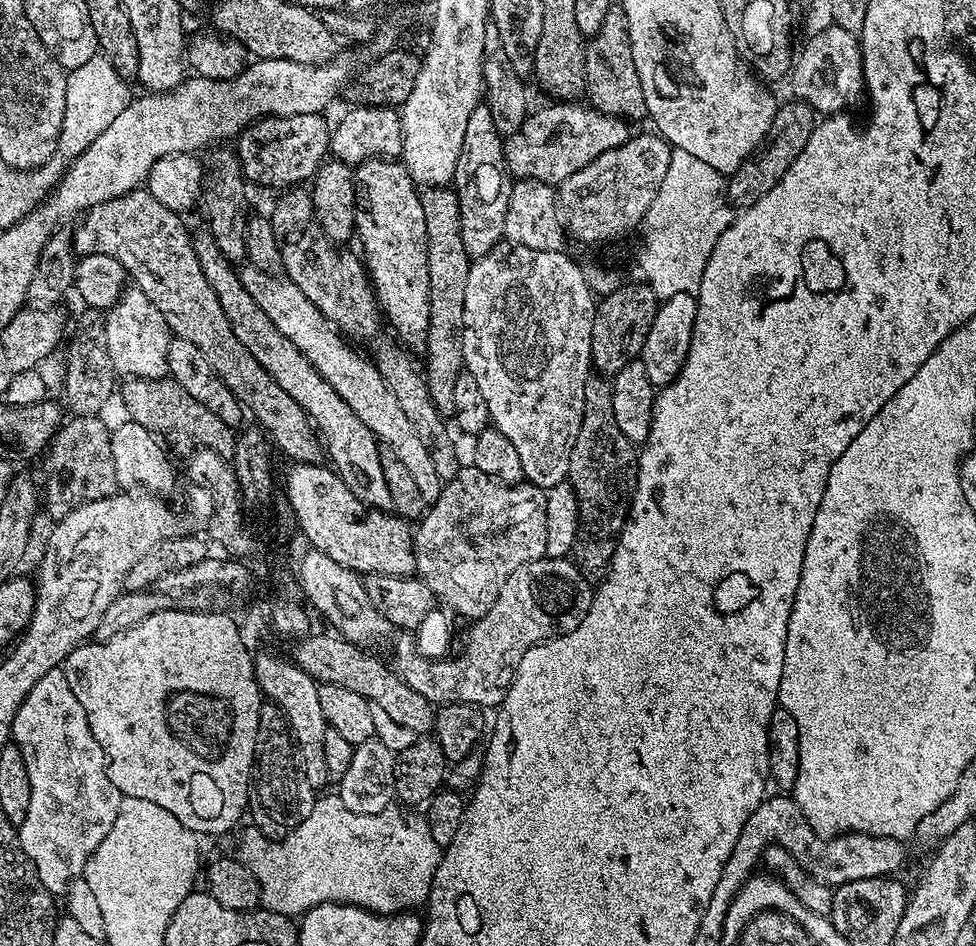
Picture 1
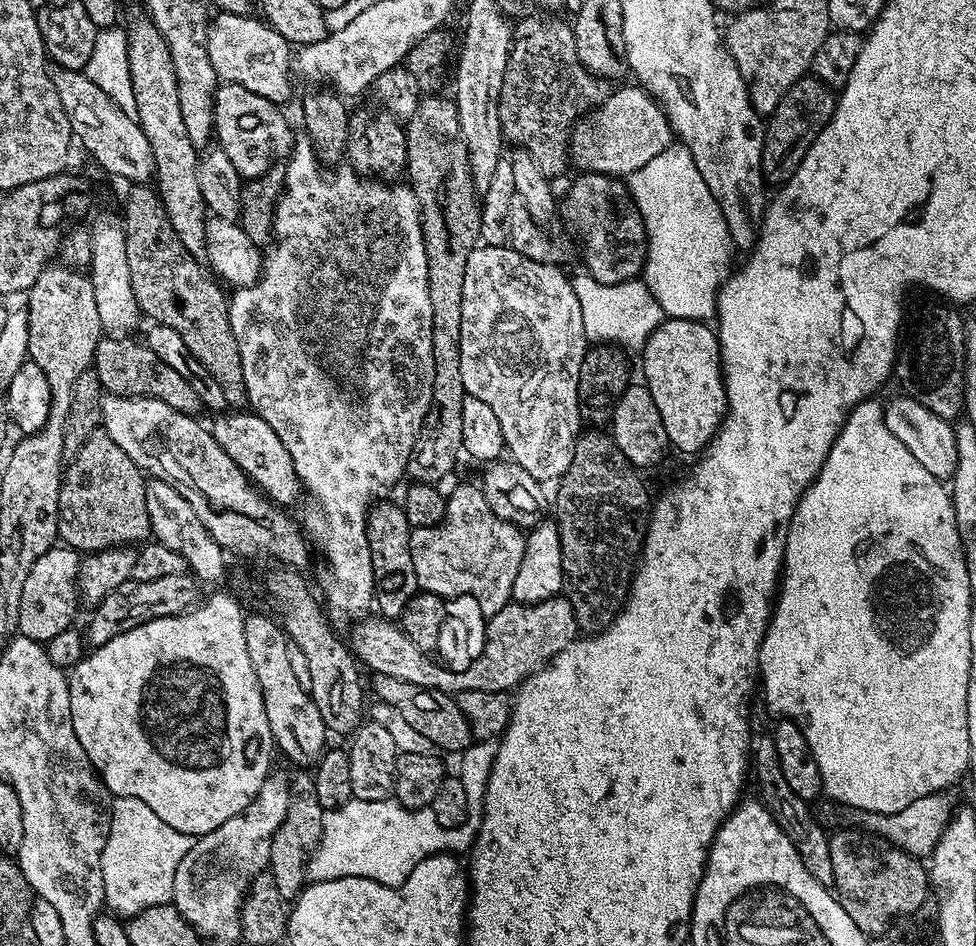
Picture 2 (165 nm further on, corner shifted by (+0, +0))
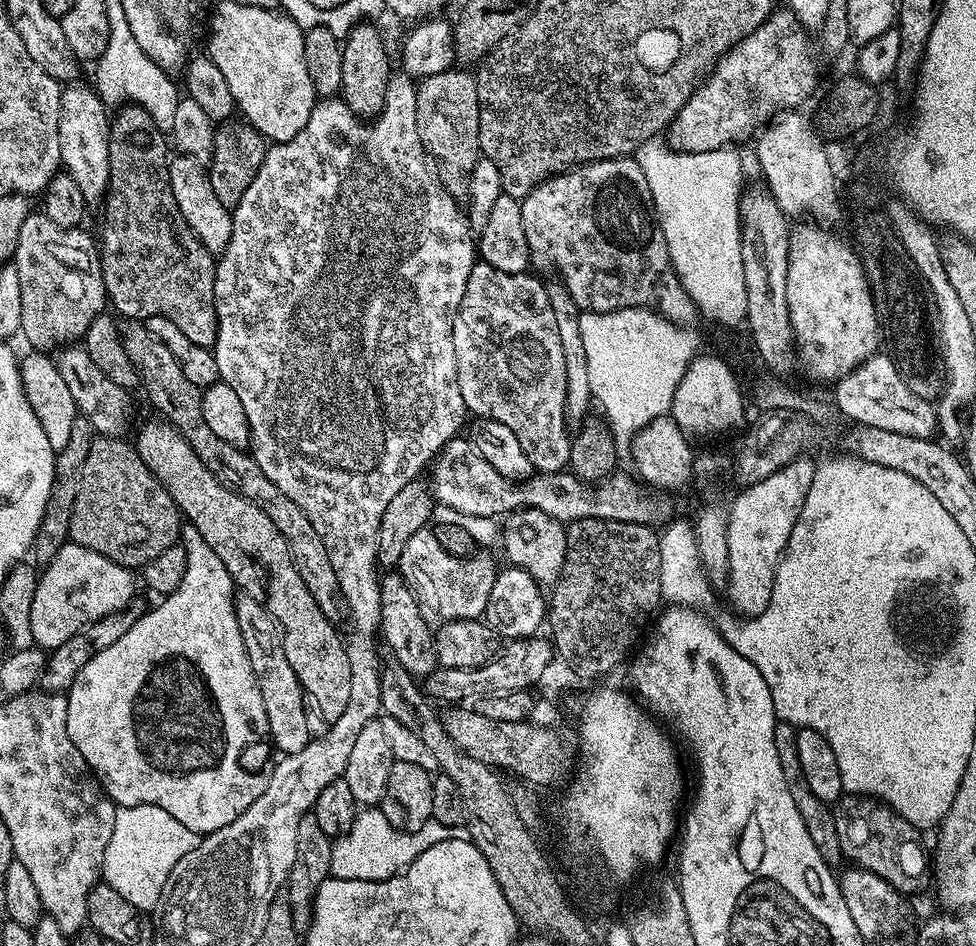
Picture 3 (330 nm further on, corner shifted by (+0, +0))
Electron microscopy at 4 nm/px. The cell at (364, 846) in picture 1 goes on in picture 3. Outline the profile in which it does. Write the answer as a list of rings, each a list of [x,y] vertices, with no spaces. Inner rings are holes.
[[[379,811],[355,813],[346,831],[335,841],[332,853],[326,856],[326,868],[337,880],[388,880],[405,869],[426,846],[420,836],[408,830],[397,830]]]

